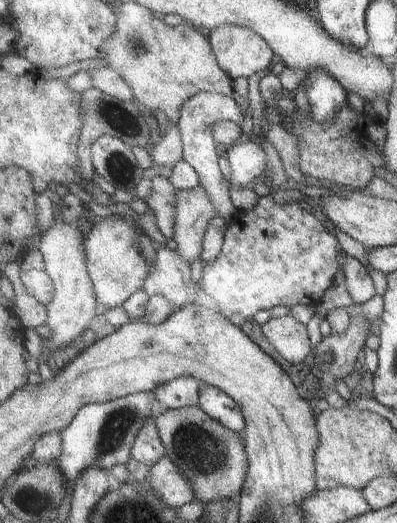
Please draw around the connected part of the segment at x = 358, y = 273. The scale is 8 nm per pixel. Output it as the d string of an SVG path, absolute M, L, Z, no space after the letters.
M347 257L345 277L347 277L349 295L353 297L355 304L368 303L375 295L378 295L369 271L357 259Z

